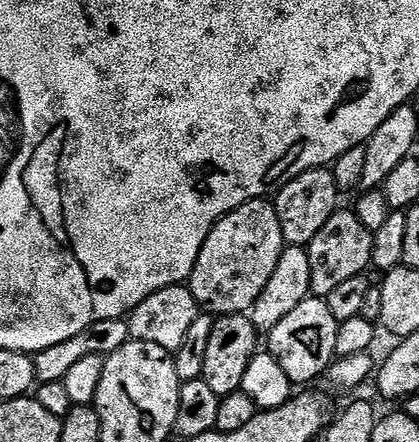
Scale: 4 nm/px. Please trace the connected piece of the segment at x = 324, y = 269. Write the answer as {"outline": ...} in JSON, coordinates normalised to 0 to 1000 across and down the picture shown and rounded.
{"outline":[[[809,475],[773,502],[773,520],[745,538],[745,548],[730,561],[735,575],[735,602],[745,602],[742,663],[752,672],[776,674],[792,665],[792,656],[807,654],[831,629],[850,629],[866,622],[885,604],[888,557],[893,554],[893,527],[859,502],[859,493],[840,475]]]}

